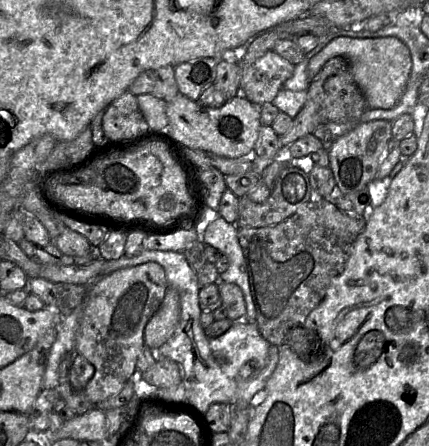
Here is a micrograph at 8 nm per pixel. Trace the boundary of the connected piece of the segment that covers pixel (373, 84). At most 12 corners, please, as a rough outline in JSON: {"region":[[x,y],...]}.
{"region":[[396,37],[335,38],[310,59],[349,61],[368,109],[399,103],[412,67]]}

